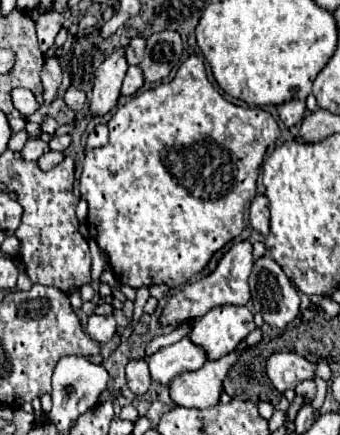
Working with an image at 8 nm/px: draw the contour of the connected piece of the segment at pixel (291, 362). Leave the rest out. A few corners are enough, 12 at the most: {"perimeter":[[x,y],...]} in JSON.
{"perimeter":[[279,351],[267,359],[267,377],[283,393],[313,379],[315,363]]}

